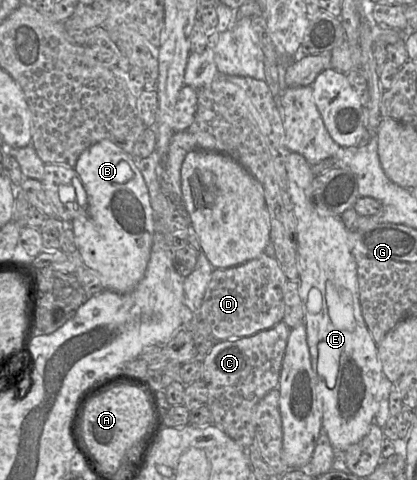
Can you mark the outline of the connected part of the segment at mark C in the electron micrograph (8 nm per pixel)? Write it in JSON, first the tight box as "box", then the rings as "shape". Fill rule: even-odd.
{"box":[202,322,290,449],"shape":[[[283,322],[253,335],[236,339],[216,341],[202,359],[202,377],[208,390],[206,405],[212,414],[212,423],[221,428],[229,437],[247,449],[255,440],[254,408],[272,389],[277,388],[282,361],[290,328]]]}

